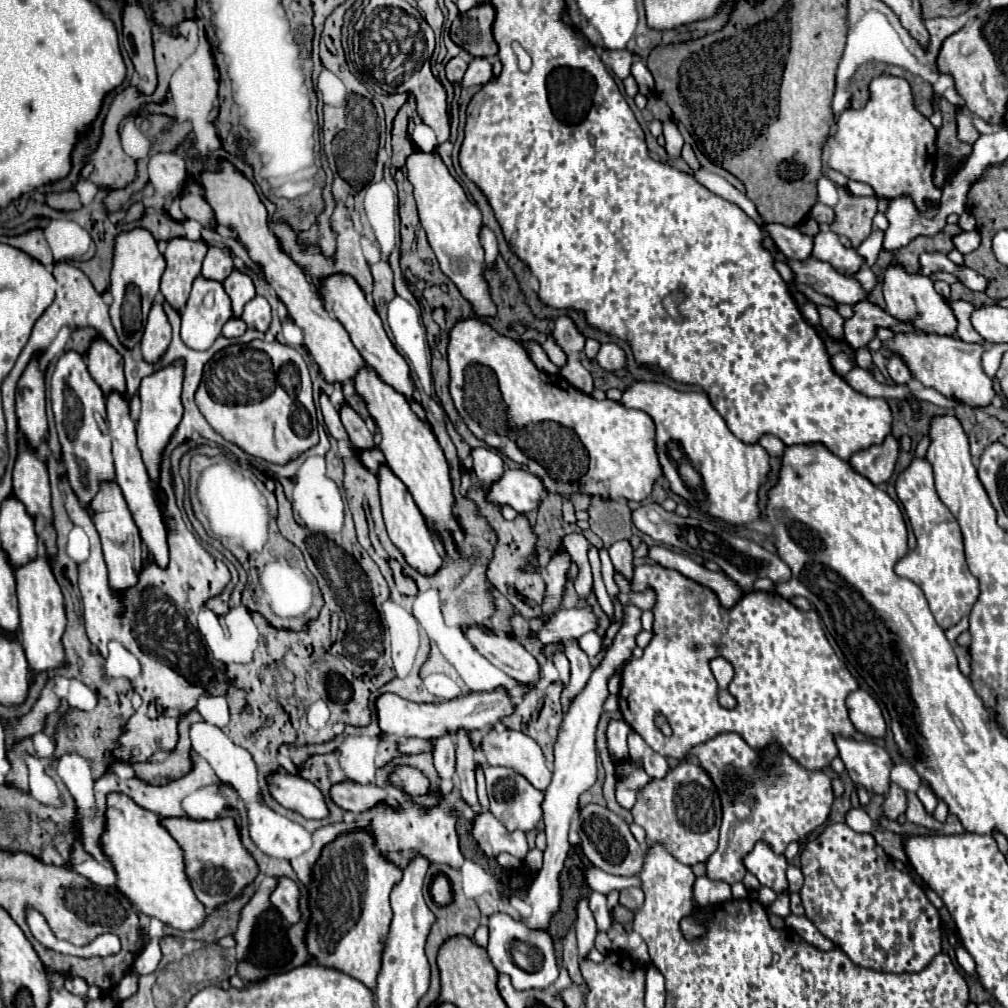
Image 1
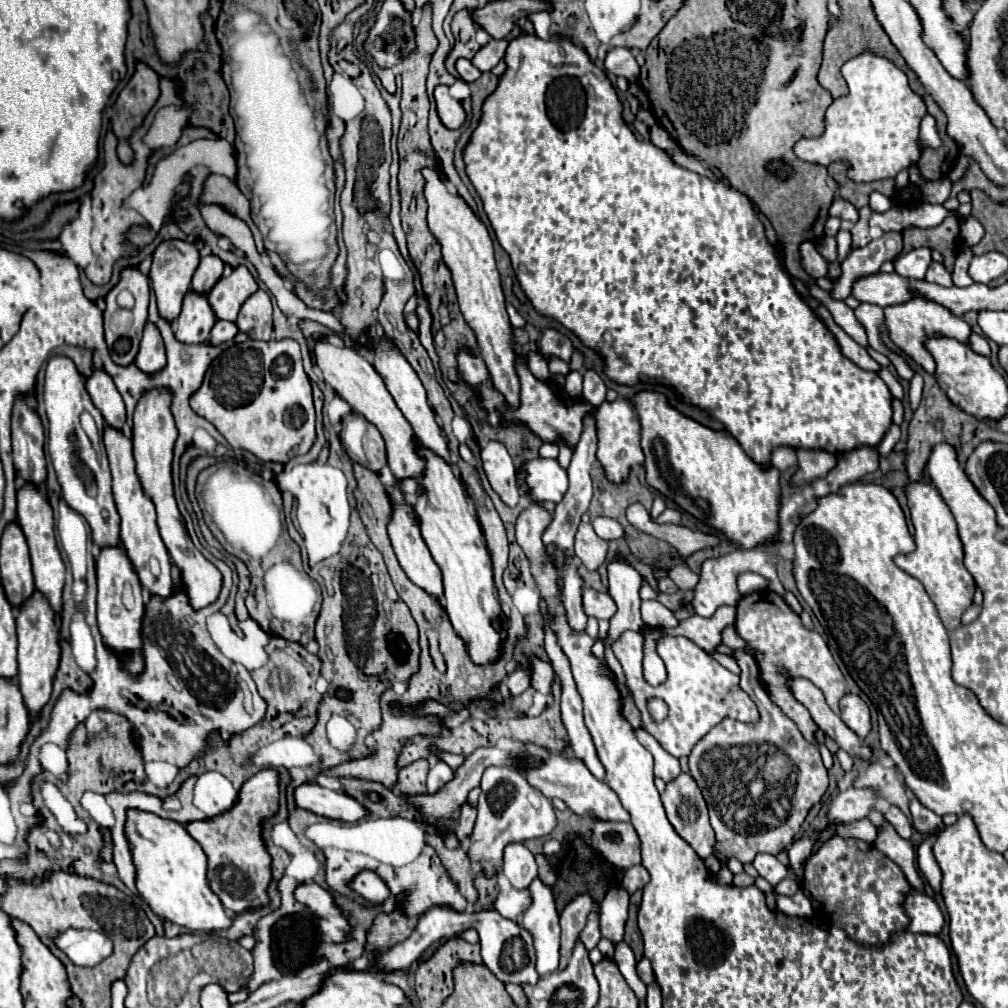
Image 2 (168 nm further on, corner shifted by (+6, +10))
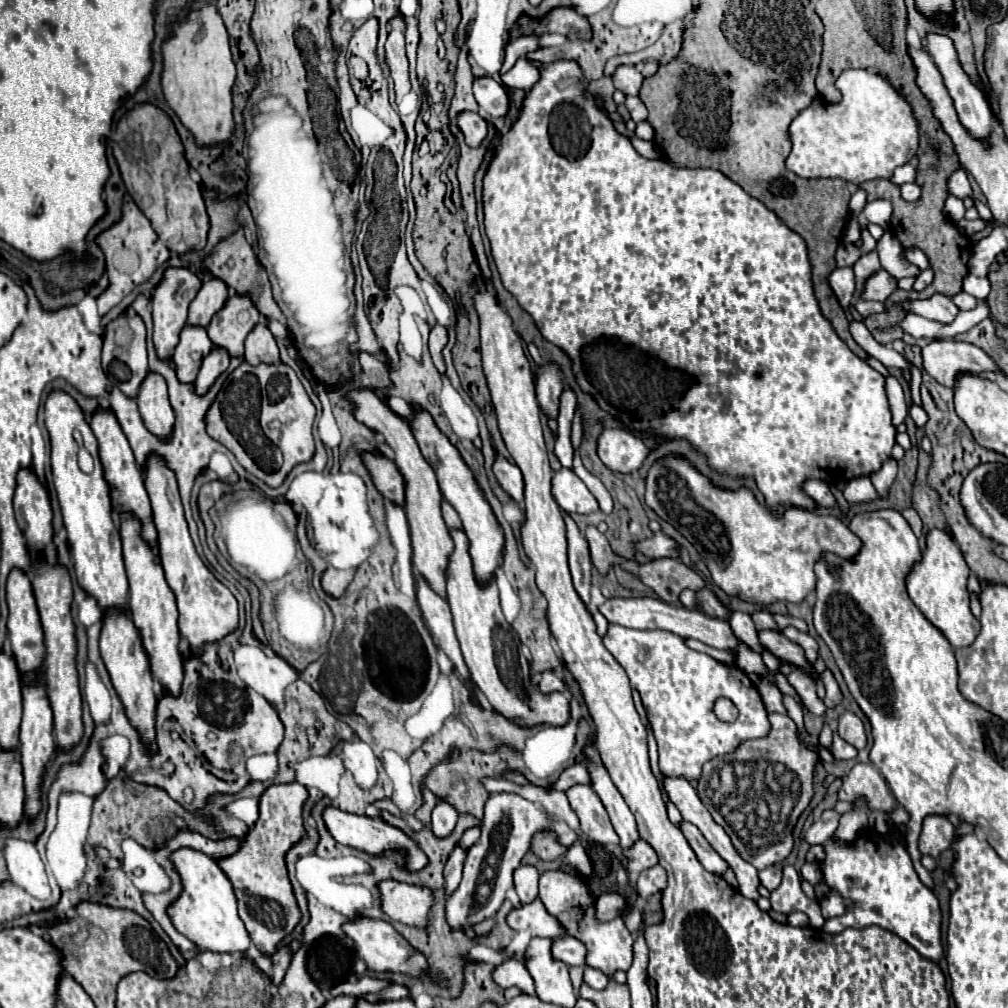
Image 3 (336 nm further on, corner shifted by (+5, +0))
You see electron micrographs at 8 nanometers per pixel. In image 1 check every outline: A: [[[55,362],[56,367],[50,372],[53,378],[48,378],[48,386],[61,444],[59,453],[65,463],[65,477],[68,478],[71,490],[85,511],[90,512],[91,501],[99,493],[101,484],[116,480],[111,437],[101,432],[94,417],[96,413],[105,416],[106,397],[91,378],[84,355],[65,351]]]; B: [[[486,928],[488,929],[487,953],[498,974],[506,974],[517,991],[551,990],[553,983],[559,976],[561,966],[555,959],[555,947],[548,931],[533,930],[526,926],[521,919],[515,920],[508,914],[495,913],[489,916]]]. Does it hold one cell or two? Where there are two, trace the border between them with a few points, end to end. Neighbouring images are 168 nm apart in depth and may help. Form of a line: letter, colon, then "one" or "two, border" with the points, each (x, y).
A: one
B: one

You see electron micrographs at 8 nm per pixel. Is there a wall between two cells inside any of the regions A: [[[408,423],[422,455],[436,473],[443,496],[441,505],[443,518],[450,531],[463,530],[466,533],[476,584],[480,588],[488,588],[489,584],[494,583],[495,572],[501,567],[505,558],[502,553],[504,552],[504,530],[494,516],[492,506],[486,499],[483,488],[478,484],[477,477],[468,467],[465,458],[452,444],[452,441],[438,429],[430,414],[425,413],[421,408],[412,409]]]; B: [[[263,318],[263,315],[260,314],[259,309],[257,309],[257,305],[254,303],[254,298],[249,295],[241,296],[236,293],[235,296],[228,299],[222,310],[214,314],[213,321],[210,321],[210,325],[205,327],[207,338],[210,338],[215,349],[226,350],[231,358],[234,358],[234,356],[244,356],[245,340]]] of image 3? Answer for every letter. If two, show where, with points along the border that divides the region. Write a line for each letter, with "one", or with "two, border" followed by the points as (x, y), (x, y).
A: two, border (443, 499), (453, 507), (463, 529)
B: one

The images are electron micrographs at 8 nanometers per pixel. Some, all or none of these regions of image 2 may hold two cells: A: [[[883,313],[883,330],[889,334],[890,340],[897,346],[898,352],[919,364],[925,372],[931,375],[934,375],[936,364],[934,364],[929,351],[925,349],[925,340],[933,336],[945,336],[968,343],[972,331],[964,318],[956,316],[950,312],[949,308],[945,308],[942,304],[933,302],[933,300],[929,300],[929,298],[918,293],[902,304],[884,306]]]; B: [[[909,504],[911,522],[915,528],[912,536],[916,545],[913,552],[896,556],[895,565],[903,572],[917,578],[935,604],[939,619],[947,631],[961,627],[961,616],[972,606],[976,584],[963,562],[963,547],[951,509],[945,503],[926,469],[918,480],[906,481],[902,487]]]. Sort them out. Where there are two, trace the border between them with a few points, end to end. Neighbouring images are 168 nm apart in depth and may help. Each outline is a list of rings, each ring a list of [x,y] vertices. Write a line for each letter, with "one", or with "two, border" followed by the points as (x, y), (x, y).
A: one
B: one

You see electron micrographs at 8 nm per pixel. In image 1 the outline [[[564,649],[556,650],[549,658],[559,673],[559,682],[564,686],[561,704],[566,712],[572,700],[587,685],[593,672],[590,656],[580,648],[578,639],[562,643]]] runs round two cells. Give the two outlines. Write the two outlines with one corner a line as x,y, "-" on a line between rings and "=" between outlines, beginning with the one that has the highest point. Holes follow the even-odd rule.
571,639
562,643
562,645
571,665
570,682
562,690
560,698
562,707
566,712
572,704
572,700
587,685
593,668
591,667
590,656
580,648
578,639
=
564,649
556,650
549,658
559,673
558,681
561,682
564,687
568,686
570,682
571,665
568,662

